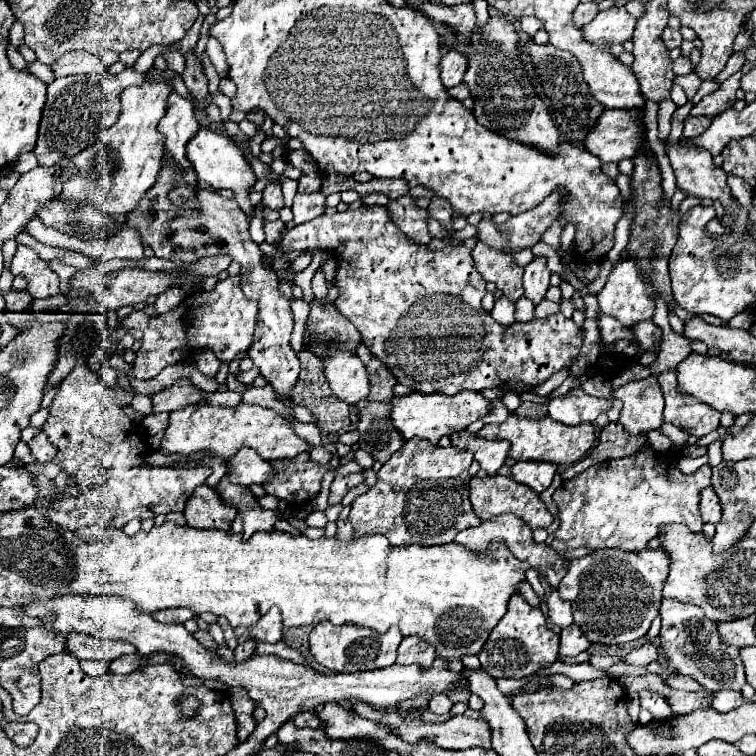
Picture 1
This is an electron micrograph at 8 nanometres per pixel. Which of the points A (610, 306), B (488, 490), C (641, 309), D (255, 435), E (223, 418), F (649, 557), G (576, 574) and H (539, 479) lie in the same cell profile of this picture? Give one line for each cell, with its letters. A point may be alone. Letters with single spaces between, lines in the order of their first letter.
A C
B
D E
F G
H

